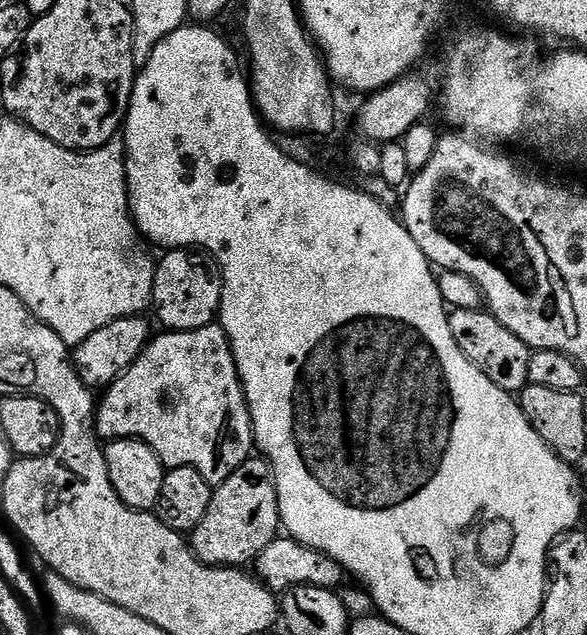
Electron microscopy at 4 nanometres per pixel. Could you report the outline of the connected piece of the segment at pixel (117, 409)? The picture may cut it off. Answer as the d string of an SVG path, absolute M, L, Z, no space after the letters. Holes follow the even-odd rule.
M218 322L204 328L198 328L197 330L189 330L188 332L163 330L160 333L160 336L158 333L154 338L147 341L147 345L143 348L143 353L131 363L129 370L125 370L125 374L121 374L102 393L103 400L101 396L95 409L95 431L100 441L103 442L110 442L112 440L143 440L155 451L157 458L163 463L164 469L195 468L212 486L218 486L225 482L225 478L229 478L229 474L233 474L238 470L253 452L251 412L247 408L243 384L239 381L239 371L231 353L231 343L225 334L223 325ZM167 399L175 400L175 408L171 408L171 404Z

